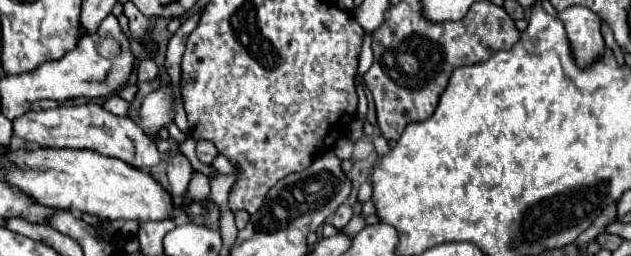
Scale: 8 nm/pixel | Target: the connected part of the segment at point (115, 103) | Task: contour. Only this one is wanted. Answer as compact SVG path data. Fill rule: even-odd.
M114 94L114 96L110 96L110 98L106 100L104 108L106 108L108 112L116 114L116 116L126 116L126 114L128 114L128 110L130 110L130 102L126 102L126 100L124 100L124 98L120 98L118 94Z

